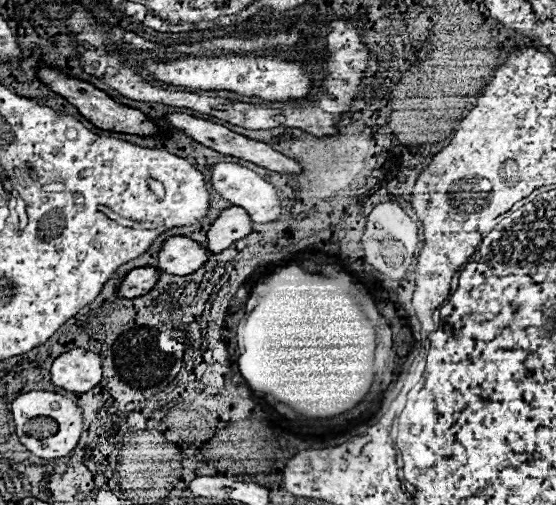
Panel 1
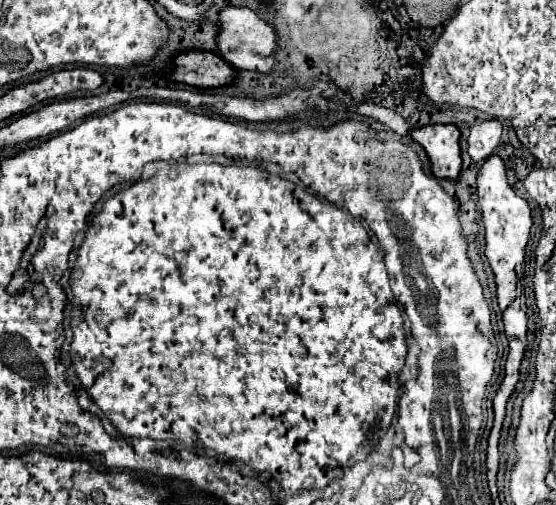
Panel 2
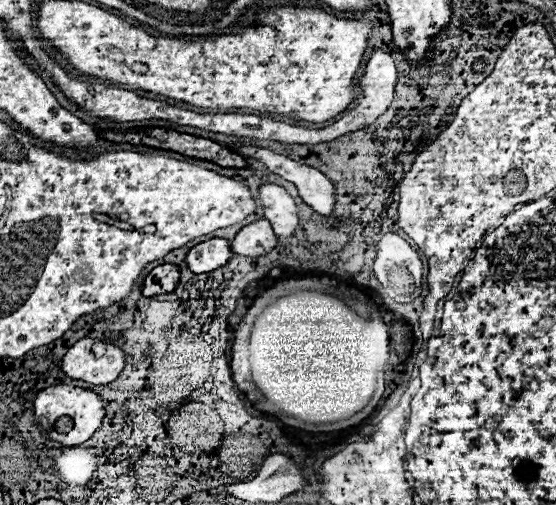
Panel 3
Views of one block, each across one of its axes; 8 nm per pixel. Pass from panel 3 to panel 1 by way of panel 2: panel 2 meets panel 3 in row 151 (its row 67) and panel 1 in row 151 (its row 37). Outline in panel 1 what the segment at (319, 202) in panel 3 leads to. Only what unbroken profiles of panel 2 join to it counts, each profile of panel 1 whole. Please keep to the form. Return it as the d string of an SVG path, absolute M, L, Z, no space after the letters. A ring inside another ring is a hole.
M170 112L170 114L164 114L162 118L164 118L164 122L166 122L170 128L184 132L184 134L190 136L192 140L196 140L196 142L200 142L200 144L204 144L204 146L208 146L208 148L212 148L212 150L224 154L224 156L234 156L234 158L252 162L252 164L256 164L256 166L262 166L262 168L266 168L266 170L272 170L272 172L294 172L294 174L300 172L300 164L298 164L296 160L292 160L292 158L288 158L288 156L284 156L284 154L272 150L272 148L270 148L268 144L264 144L264 142L250 140L250 138L246 138L246 136L242 136L242 134L236 134L236 132L232 132L232 130L220 126L220 124L214 124L214 122L208 122L208 120L202 120L202 118L194 118L194 116L188 116L188 114L180 114L180 112Z

